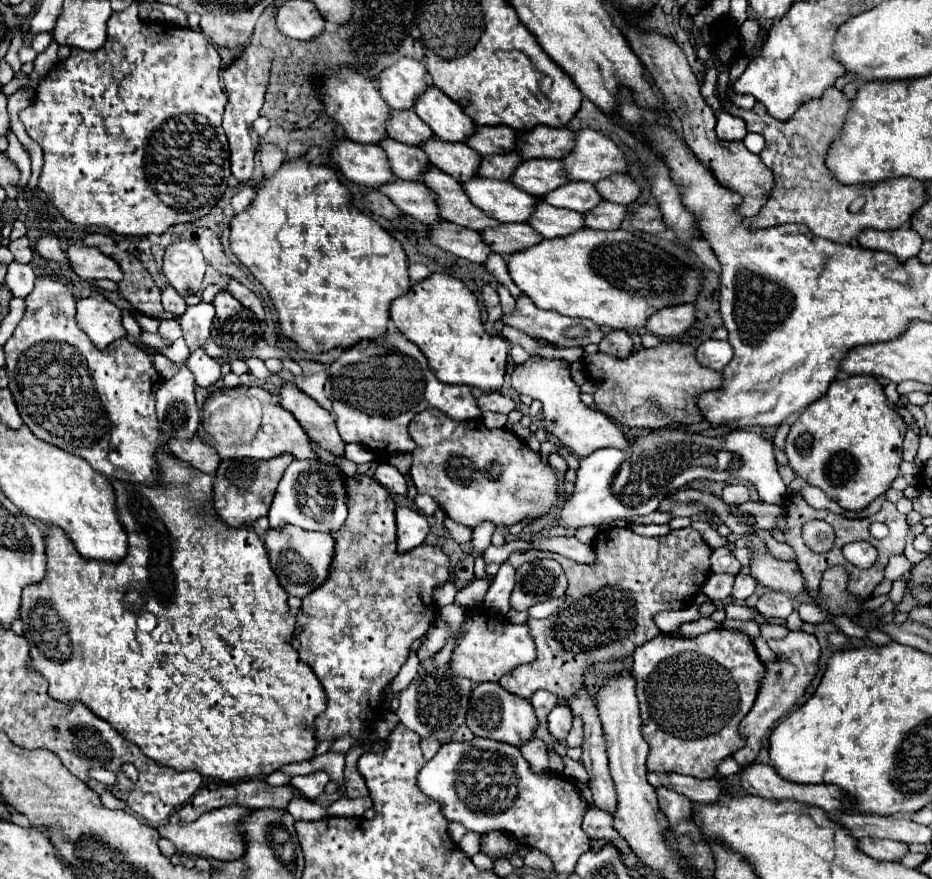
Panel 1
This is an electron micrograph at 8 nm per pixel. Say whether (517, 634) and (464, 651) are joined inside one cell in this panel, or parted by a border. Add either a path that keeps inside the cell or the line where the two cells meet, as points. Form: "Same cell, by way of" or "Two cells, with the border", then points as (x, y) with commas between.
Same cell, by way of (486, 651)

